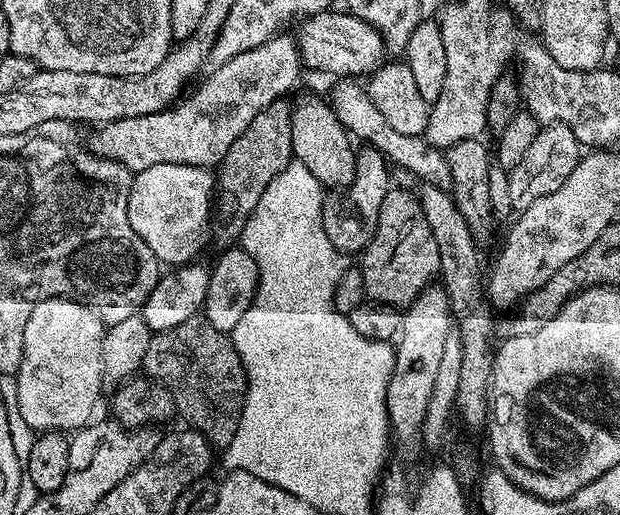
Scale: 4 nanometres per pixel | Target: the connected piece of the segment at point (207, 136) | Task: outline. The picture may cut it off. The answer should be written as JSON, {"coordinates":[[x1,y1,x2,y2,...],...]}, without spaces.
{"coordinates":[[280,34,211,72,191,98,168,110,104,123,91,143,93,152,123,163,133,174,156,164,214,167,263,108,290,93,303,67,296,37]]}

